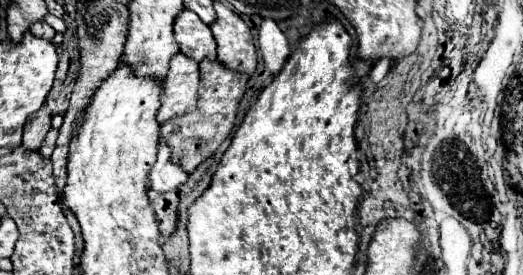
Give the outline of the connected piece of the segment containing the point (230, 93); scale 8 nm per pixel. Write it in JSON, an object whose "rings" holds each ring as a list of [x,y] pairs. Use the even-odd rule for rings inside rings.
{"rings":[[[204,59],[200,63],[200,87],[196,109],[188,115],[180,115],[176,119],[170,119],[168,123],[162,123],[160,127],[160,139],[164,139],[164,143],[172,149],[172,161],[178,163],[186,173],[194,173],[194,169],[200,163],[204,163],[204,159],[212,157],[216,149],[224,143],[224,139],[230,135],[248,79],[250,77],[230,71],[218,61],[210,63],[208,59]]]}

